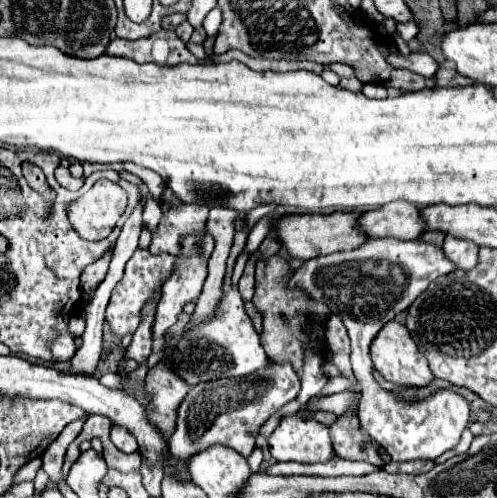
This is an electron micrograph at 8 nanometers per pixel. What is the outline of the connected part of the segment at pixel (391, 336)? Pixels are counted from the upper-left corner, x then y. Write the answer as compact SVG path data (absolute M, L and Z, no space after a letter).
M390 320L384 324L384 328L378 332L378 336L370 344L370 358L374 368L392 384L396 386L426 386L434 380L430 374L426 358L418 352L408 328L396 320Z

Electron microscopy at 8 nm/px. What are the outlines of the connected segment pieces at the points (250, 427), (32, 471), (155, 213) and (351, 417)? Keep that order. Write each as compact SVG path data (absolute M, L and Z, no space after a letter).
M274 364L274 370L262 370L262 374L250 374L246 378L226 378L200 382L190 388L176 410L176 426L170 434L170 452L182 460L190 458L198 450L222 442L242 456L250 456L256 444L256 436L262 424L284 404L296 398L300 390L300 378L290 366Z
M38 456L38 458L30 460L26 466L22 466L22 470L18 472L18 482L22 482L22 480L34 480L34 476L38 474L40 468L42 468L42 458Z
M152 194L146 196L146 206L144 206L144 214L142 214L142 220L144 220L144 228L148 228L150 232L154 232L158 228L158 222L162 218L162 210L158 206L158 202L152 198Z
M356 412L340 416L330 426L330 436L336 456L350 461L366 461L379 468L385 466L379 452L370 446L370 438L358 432Z

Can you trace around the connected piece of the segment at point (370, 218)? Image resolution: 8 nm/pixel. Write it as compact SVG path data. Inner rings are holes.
M390 202L384 208L360 214L356 226L370 238L414 240L424 232L420 208L410 202Z

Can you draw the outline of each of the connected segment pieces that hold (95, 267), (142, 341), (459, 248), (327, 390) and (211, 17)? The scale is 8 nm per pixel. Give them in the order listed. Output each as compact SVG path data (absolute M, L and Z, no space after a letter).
M108 250L108 252L106 252L106 256L102 256L102 258L100 258L100 262L92 262L92 264L82 272L82 276L80 276L80 288L82 288L84 292L88 292L88 290L96 288L96 286L104 280L110 260L112 260L112 252Z
M154 306L146 310L146 318L142 318L142 326L132 336L130 346L124 350L124 358L132 358L138 364L146 364L146 358L152 352L152 340L150 340L150 322L154 322Z
M446 236L442 250L444 250L446 258L450 258L450 262L452 262L454 266L458 266L460 270L470 270L470 268L476 266L478 246L474 246L472 242Z
M338 376L338 378L328 378L328 382L326 382L326 386L322 388L322 392L320 392L320 394L334 394L334 392L342 392L342 390L346 390L346 388L348 388L348 384L350 384L350 380L348 380L348 378L342 378L342 376Z
M216 8L206 16L206 20L204 20L204 30L206 30L206 36L208 38L212 38L212 36L216 36L216 32L218 32L218 28L220 28L220 22L222 22L222 12L218 12Z

